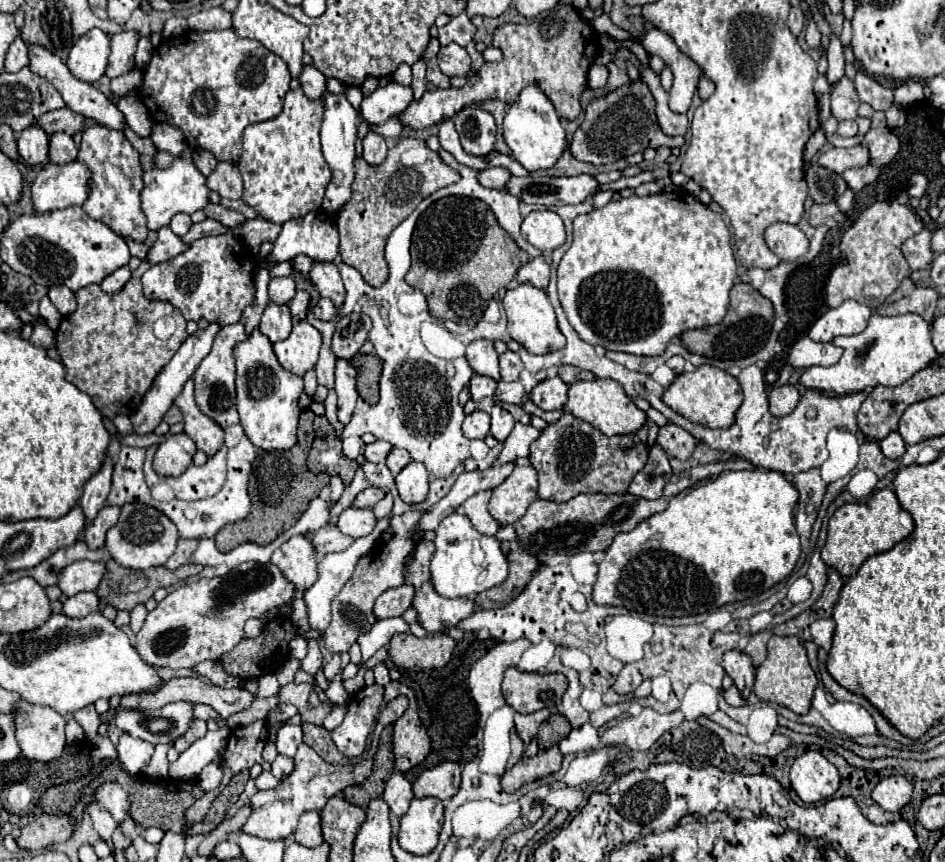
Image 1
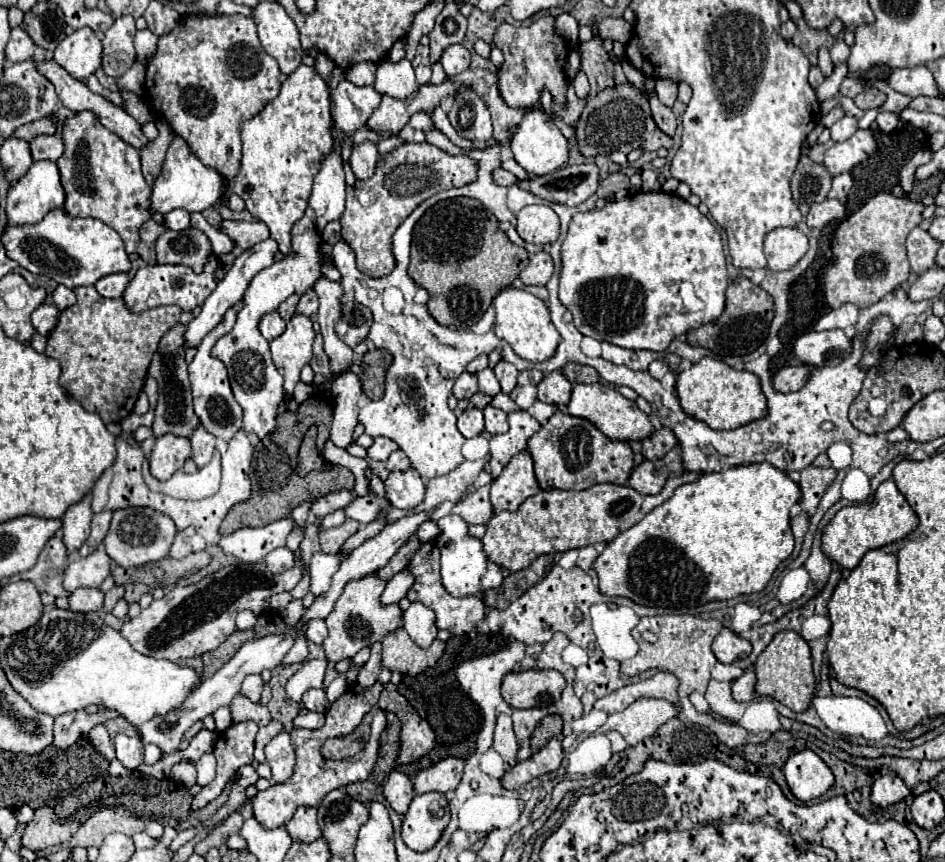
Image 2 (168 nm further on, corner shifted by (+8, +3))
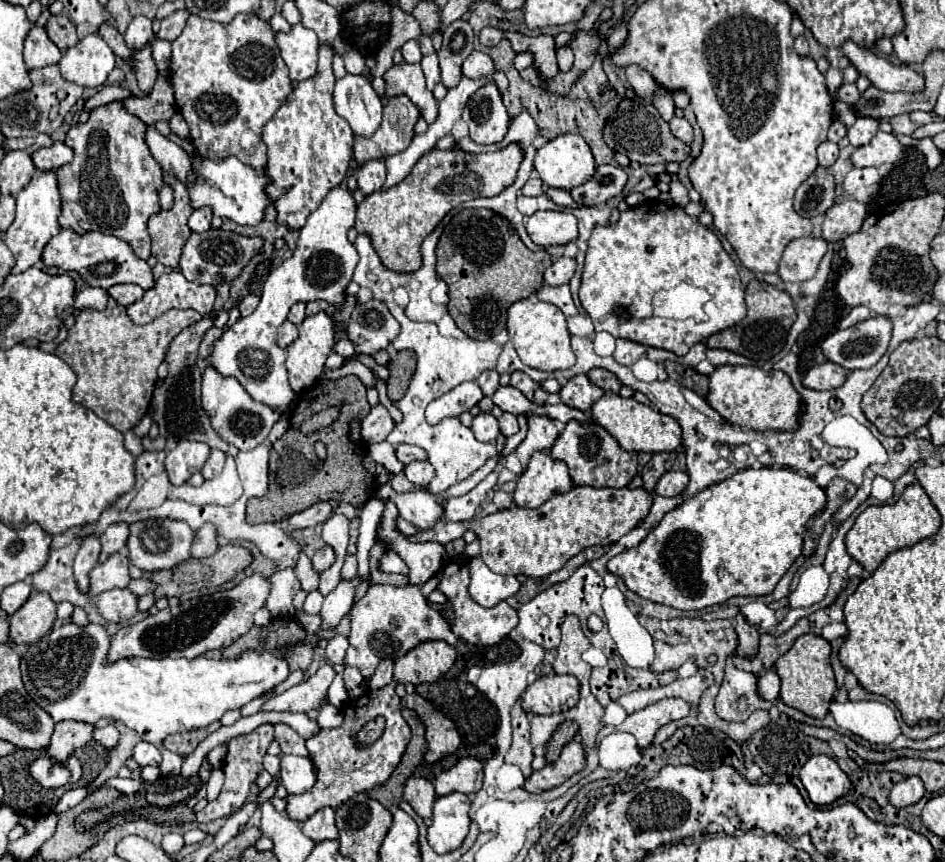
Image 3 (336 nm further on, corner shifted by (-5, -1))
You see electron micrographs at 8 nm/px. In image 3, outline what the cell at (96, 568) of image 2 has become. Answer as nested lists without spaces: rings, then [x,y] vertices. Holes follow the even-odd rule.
[[[113,554],[107,558],[107,562],[97,564],[91,574],[91,590],[89,594],[95,598],[101,592],[113,590],[113,588],[127,588],[129,586],[129,560],[125,554]]]

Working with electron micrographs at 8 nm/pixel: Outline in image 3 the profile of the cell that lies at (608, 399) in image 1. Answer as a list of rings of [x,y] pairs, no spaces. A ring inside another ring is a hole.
[[[605,394],[603,398],[599,398],[593,408],[591,408],[591,416],[593,420],[603,426],[617,442],[623,450],[631,450],[631,452],[673,452],[683,444],[681,438],[681,426],[673,416],[661,414],[633,398],[621,398],[617,394]]]

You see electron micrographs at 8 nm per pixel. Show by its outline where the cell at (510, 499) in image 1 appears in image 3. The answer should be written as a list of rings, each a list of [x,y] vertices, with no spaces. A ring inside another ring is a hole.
[[[535,452],[519,476],[513,500],[521,508],[537,508],[555,494],[565,494],[573,488],[567,464],[553,460],[547,452]]]

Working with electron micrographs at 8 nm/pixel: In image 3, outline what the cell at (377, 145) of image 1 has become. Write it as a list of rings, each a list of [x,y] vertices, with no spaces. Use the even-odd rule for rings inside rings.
[[[369,160],[357,172],[357,188],[363,192],[363,196],[369,196],[383,188],[385,174],[383,160]]]

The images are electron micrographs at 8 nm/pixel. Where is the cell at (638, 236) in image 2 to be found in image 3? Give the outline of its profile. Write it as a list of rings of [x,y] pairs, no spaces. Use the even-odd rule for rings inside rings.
[[[647,200],[639,208],[621,212],[617,224],[593,228],[579,300],[591,316],[595,332],[605,330],[615,338],[633,340],[685,356],[693,344],[731,328],[745,318],[747,308],[743,296],[745,292],[737,268],[721,246],[717,234],[707,226],[701,226],[695,216],[687,216],[679,206],[667,206],[661,200]]]

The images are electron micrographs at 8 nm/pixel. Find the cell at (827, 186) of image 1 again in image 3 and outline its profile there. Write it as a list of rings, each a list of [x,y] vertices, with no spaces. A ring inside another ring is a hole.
[[[817,168],[813,176],[803,182],[793,198],[793,208],[799,216],[813,218],[825,214],[835,204],[835,180],[825,168]]]

